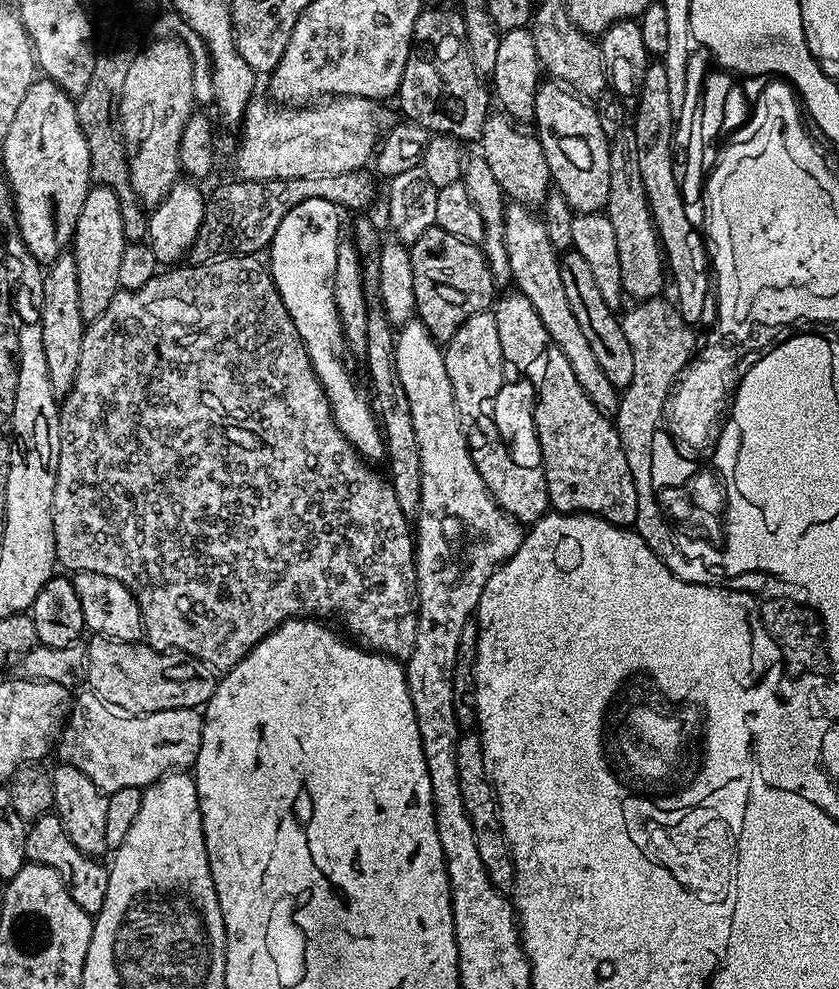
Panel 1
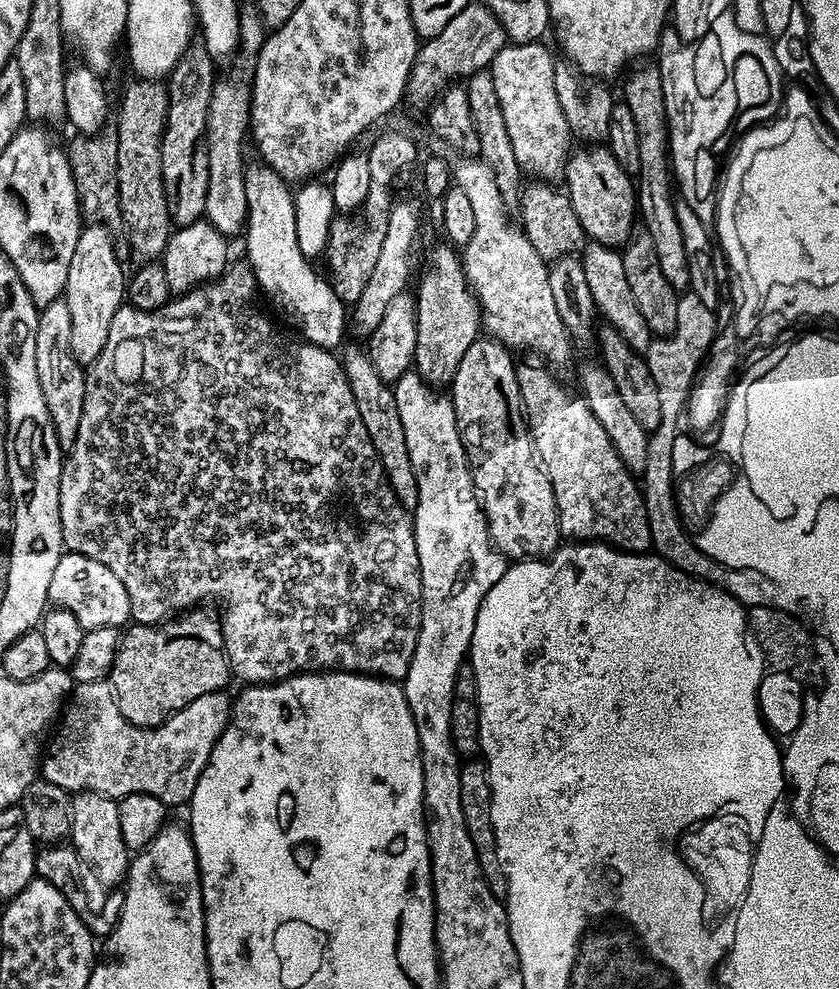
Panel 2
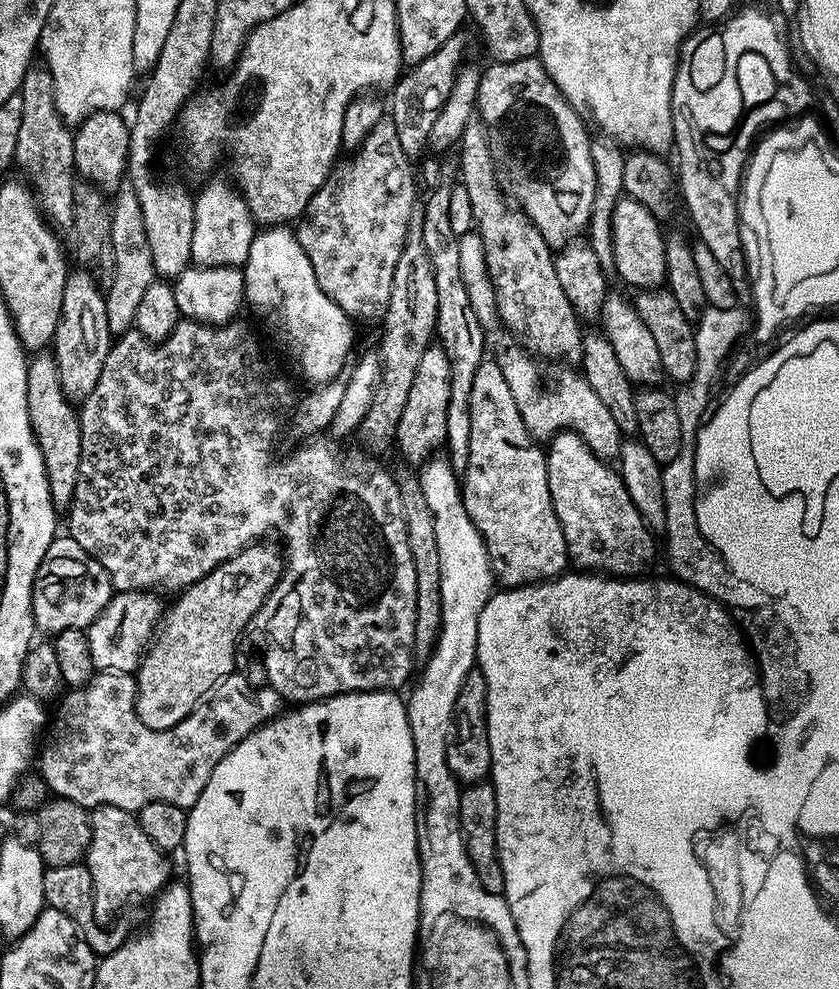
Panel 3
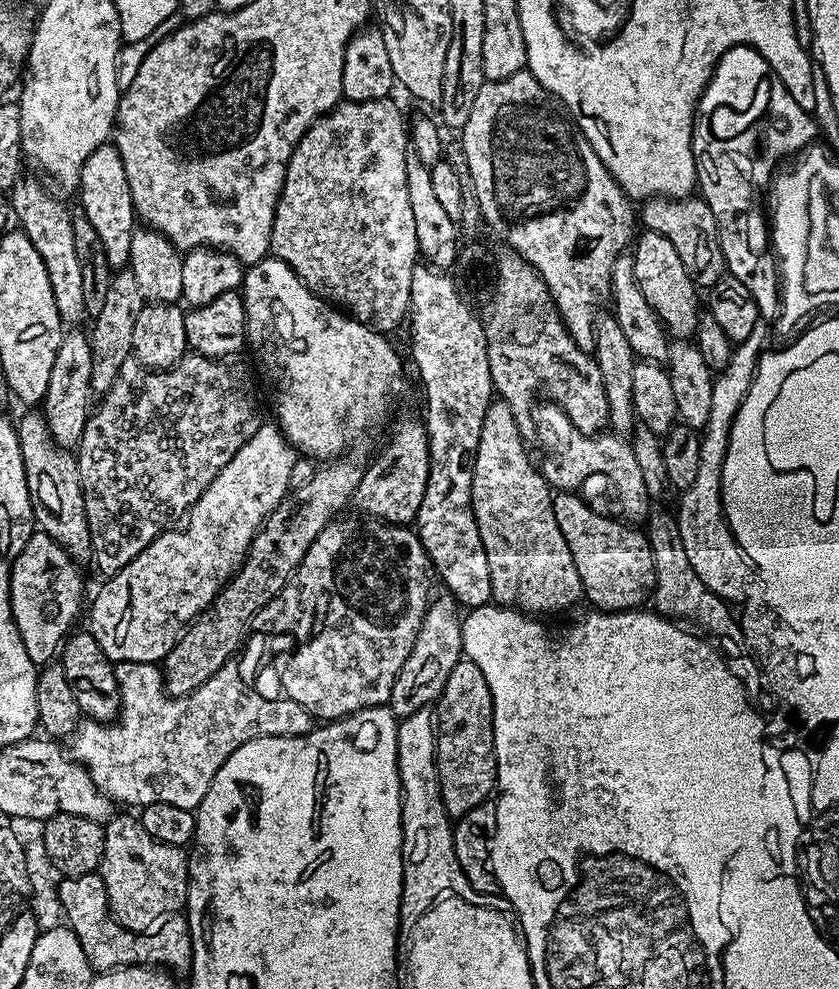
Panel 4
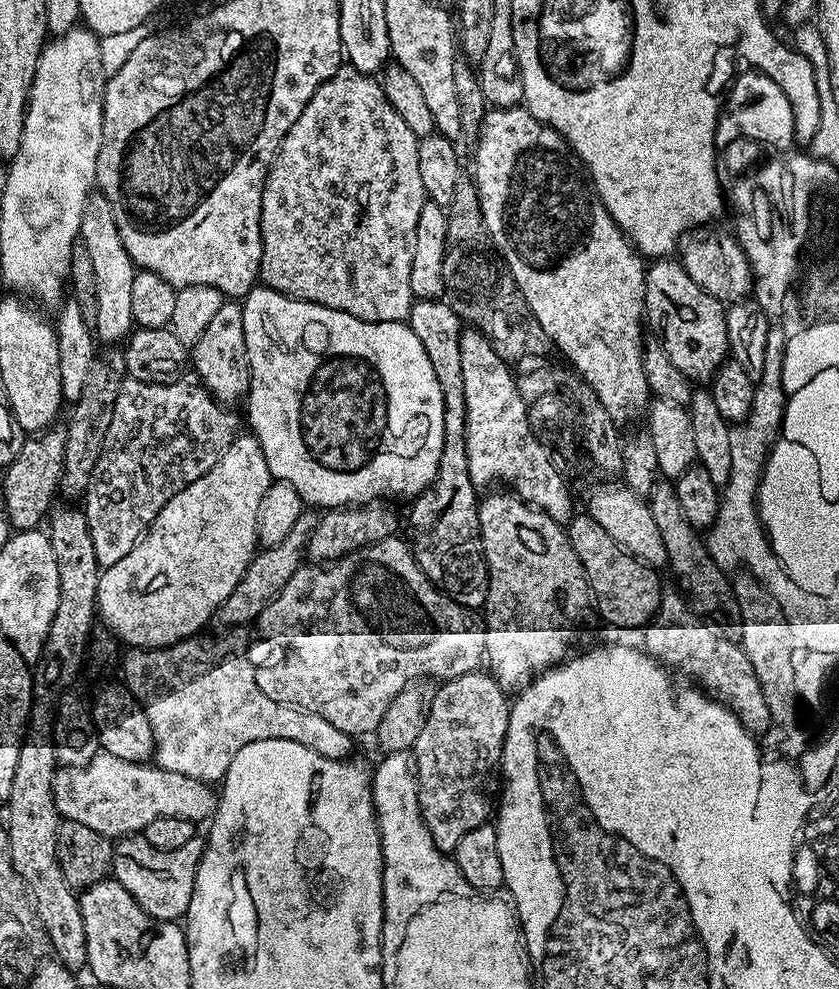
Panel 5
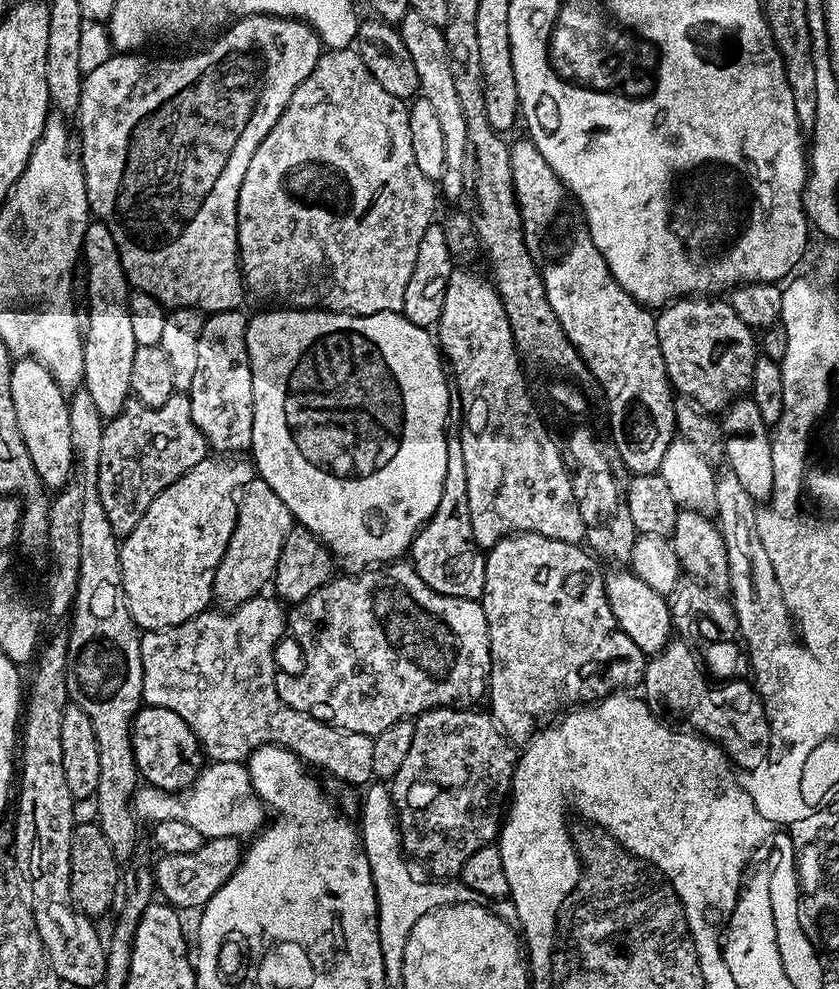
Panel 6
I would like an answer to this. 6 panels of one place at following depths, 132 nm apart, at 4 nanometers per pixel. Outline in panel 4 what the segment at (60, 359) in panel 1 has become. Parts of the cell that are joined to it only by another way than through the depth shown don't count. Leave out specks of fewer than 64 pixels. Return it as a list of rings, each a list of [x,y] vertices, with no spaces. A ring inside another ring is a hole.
[[[28,410],[16,424],[16,437],[26,474],[26,486],[32,503],[32,519],[39,531],[45,532],[77,564],[92,560],[92,539],[86,518],[84,491],[80,481],[80,461],[69,449],[56,444],[46,426],[43,411]]]

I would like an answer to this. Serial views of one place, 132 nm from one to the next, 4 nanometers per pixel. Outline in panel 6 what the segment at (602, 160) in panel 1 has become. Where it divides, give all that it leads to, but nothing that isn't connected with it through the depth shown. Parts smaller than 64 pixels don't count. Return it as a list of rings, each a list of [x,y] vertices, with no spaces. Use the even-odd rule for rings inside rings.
[[[681,298],[665,304],[659,309],[656,316],[656,329],[658,330],[658,346],[662,350],[662,358],[666,362],[666,370],[668,371],[668,382],[679,395],[688,397],[692,403],[699,408],[703,408],[709,414],[720,414],[733,401],[739,400],[752,387],[752,375],[754,374],[755,362],[758,357],[758,340],[754,335],[753,329],[746,326],[746,322],[742,322],[742,318],[738,318],[738,314],[734,314],[731,304],[724,298]]]

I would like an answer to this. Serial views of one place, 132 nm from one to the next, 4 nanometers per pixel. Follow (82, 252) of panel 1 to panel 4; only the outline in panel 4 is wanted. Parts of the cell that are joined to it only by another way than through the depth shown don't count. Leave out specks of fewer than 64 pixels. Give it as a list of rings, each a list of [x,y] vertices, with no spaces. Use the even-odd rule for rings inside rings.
[[[68,330],[64,333],[58,346],[58,354],[54,358],[54,370],[50,370],[50,386],[46,386],[42,401],[42,411],[50,434],[58,446],[69,450],[79,449],[86,422],[94,411],[94,393],[90,386],[92,351],[88,341],[89,333],[76,331],[80,330]]]

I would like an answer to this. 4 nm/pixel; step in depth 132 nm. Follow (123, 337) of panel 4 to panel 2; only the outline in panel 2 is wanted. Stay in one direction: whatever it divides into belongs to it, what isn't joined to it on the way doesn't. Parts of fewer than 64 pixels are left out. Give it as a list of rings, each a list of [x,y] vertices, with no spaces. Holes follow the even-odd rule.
[[[136,78],[133,81],[120,100],[120,113],[114,116],[118,134],[118,198],[131,259],[151,264],[163,257],[168,238],[174,231],[166,206],[160,153],[168,113],[168,90],[158,80]]]

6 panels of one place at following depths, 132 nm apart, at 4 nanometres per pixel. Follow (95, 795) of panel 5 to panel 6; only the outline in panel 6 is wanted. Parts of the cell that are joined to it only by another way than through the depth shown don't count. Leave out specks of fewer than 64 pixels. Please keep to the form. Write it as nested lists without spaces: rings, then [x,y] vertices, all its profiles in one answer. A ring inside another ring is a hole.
[[[218,760],[199,769],[196,781],[182,792],[163,792],[161,788],[151,786],[137,787],[136,795],[132,797],[132,811],[141,821],[174,818],[178,822],[186,822],[197,828],[198,834],[202,834],[205,840],[213,840],[227,836],[245,838],[259,833],[265,823],[266,805],[254,790],[247,767],[241,761]]]

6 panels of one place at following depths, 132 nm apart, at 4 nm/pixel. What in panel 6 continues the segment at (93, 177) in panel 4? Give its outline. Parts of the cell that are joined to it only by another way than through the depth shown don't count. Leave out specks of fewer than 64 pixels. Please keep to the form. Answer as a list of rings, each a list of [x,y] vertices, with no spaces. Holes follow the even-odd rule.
[[[89,223],[84,235],[82,268],[88,277],[88,311],[86,313],[88,324],[86,320],[86,327],[82,332],[84,338],[84,381],[82,387],[90,394],[91,400],[94,401],[94,407],[98,409],[98,414],[105,418],[111,418],[128,405],[132,396],[130,370],[134,363],[136,343],[130,326],[130,310],[128,309],[130,285],[122,270],[118,250],[114,246],[114,234],[110,234],[110,230],[102,223]]]

